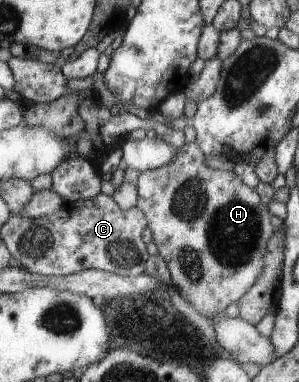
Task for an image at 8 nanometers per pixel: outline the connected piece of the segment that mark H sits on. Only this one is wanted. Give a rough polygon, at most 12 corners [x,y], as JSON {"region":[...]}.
{"region":[[198,142],[141,172],[178,290],[241,365],[277,359],[226,318],[260,278],[268,206]]}

